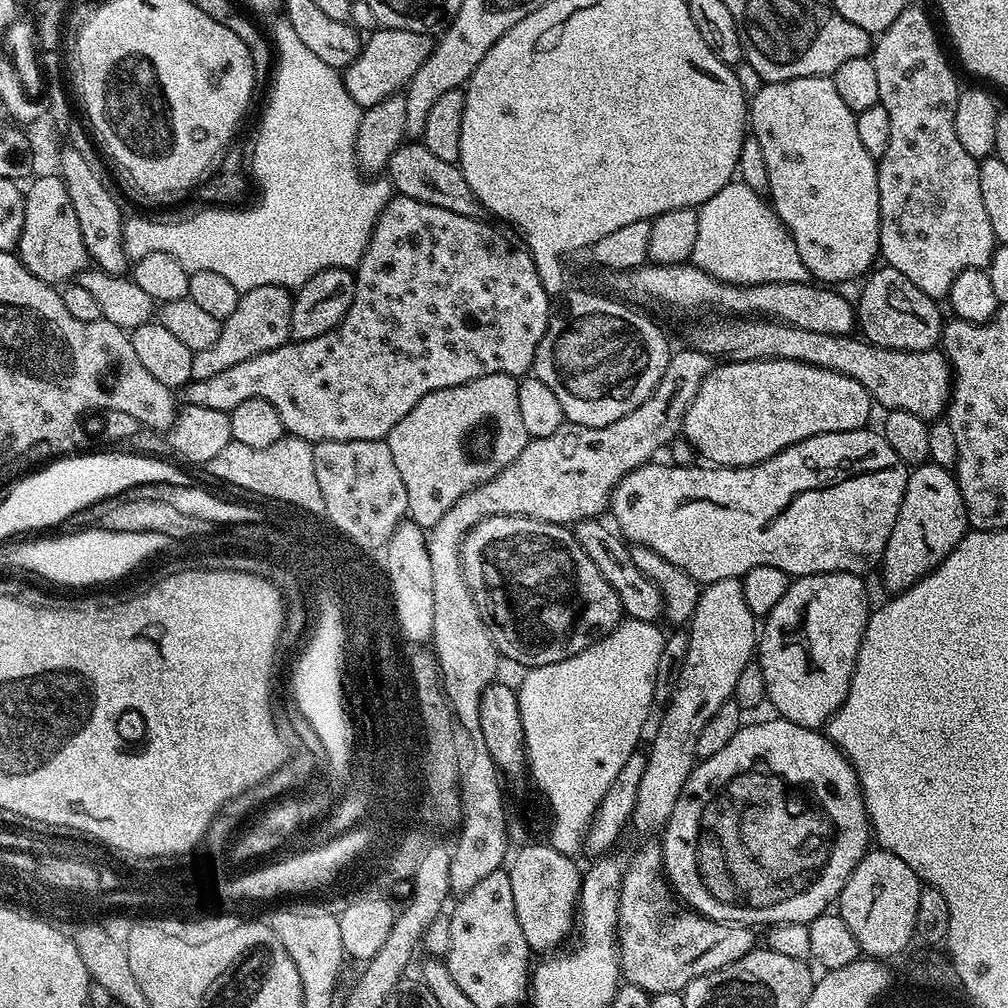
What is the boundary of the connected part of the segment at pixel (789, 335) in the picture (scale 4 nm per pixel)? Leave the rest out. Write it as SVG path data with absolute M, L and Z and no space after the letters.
M729 316L708 319L712 320L693 330L691 343L700 352L724 362L797 360L810 366L829 368L854 378L854 382L862 382L873 401L879 407L881 404L884 410L906 410L929 422L941 419L952 399L952 365L943 351L936 348L921 352L890 350L855 335L818 334L818 330L802 330L771 318Z

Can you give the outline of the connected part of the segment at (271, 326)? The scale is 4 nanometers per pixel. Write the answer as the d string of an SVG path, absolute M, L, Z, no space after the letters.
M258 286L258 290L243 293L234 314L221 323L218 342L207 350L192 353L192 380L211 378L222 370L230 370L230 366L238 366L238 362L246 362L246 358L254 358L266 350L289 343L293 299L293 293L282 286Z

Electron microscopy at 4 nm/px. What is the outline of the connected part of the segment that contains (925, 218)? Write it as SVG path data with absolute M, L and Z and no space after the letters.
M919 6L902 10L902 14L898 14L898 18L894 18L894 22L890 22L890 26L886 26L886 30L875 37L870 59L878 77L879 104L886 106L886 115L890 118L890 142L886 142L886 154L878 157L876 165L878 206L880 207L880 256L887 267L898 270L898 274L906 274L906 278L910 278L910 282L914 282L914 286L918 286L922 294L940 302L947 297L950 286L954 286L954 278L958 278L962 270L987 269L998 247L994 230L990 230L990 218L986 214L986 205L982 202L982 189L978 186L979 163L973 156L966 154L966 149L962 147L962 142L958 142L958 134L954 131L954 110L958 110L962 84L961 81L956 81L956 76L952 73L943 50L940 49L940 40L936 37L936 28L932 25L931 18Z

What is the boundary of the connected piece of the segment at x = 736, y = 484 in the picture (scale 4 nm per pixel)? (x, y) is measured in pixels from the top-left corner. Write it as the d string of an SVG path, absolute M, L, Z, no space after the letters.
M863 427L811 436L745 468L683 468L671 462L649 462L626 474L612 491L610 513L625 541L652 548L654 554L662 554L666 562L686 570L701 586L742 578L754 566L778 566L790 578L823 572L864 576L871 568L881 567L910 471L879 431L868 431Z

